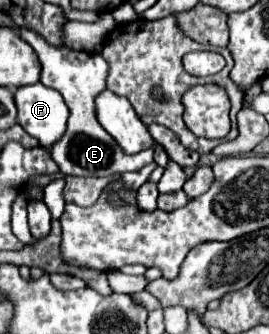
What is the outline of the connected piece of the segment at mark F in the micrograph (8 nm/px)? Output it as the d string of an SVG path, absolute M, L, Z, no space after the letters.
M42 83L16 91L18 123L36 137L42 147L52 147L66 131L68 107L60 93L46 89Z

